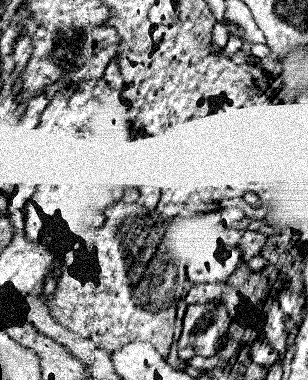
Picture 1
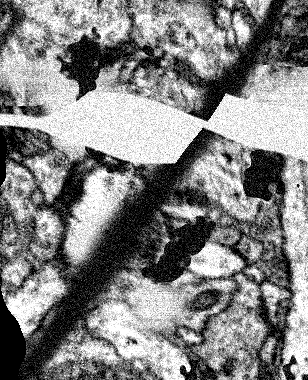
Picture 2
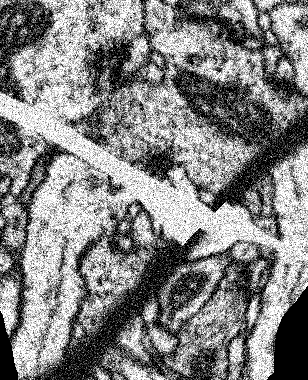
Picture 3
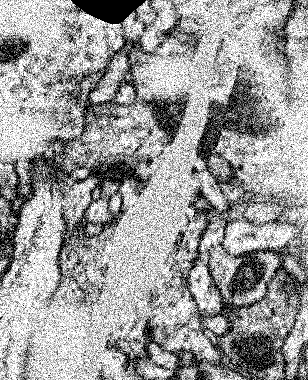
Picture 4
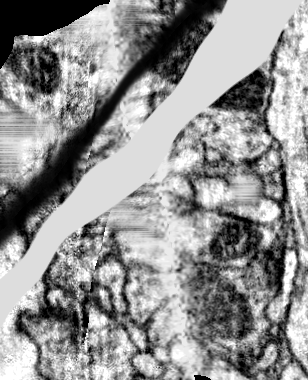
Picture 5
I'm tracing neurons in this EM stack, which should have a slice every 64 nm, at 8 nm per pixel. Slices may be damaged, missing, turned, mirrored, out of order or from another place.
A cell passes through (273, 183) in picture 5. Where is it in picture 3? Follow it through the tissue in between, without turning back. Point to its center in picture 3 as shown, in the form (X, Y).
(250, 198)

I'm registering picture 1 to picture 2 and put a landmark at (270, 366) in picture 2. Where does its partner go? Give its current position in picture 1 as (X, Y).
(276, 377)

